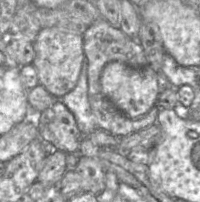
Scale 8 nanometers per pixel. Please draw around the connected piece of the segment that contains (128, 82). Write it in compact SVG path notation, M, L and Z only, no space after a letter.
M113 61L104 67L100 82L104 96L131 119L145 115L156 106L159 73L149 66L133 68Z

